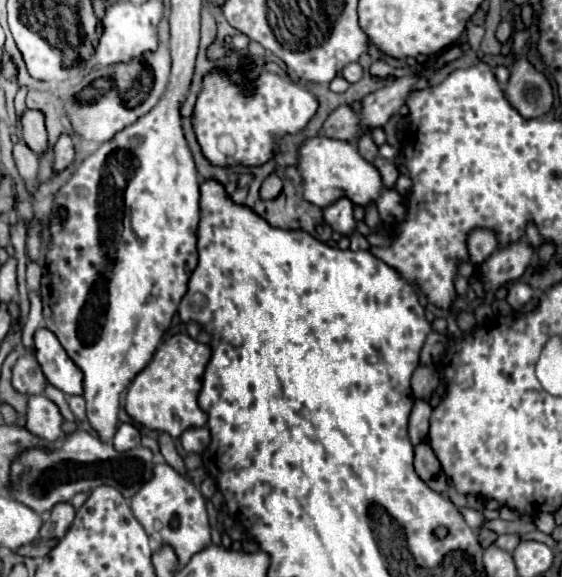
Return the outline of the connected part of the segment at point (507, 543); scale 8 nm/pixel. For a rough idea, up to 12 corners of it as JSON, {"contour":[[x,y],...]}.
{"contour":[[502,534],[496,544],[512,552],[520,544],[520,534]]}

